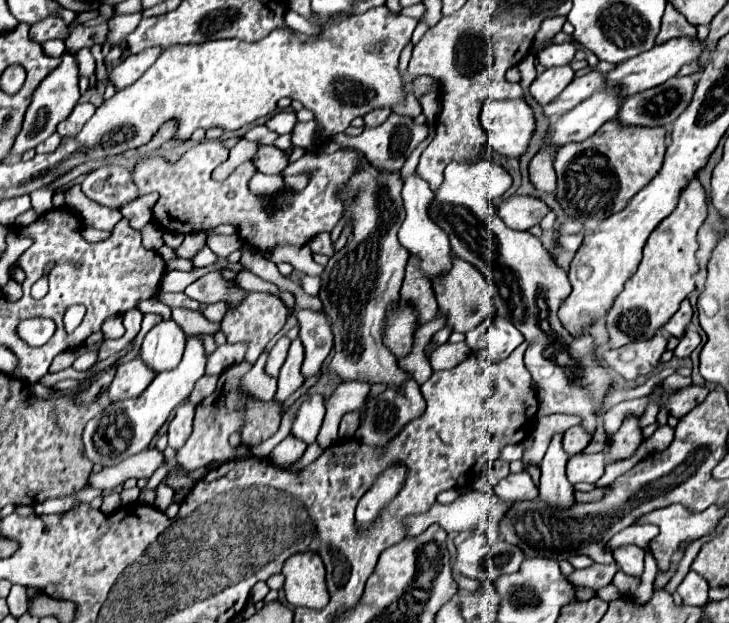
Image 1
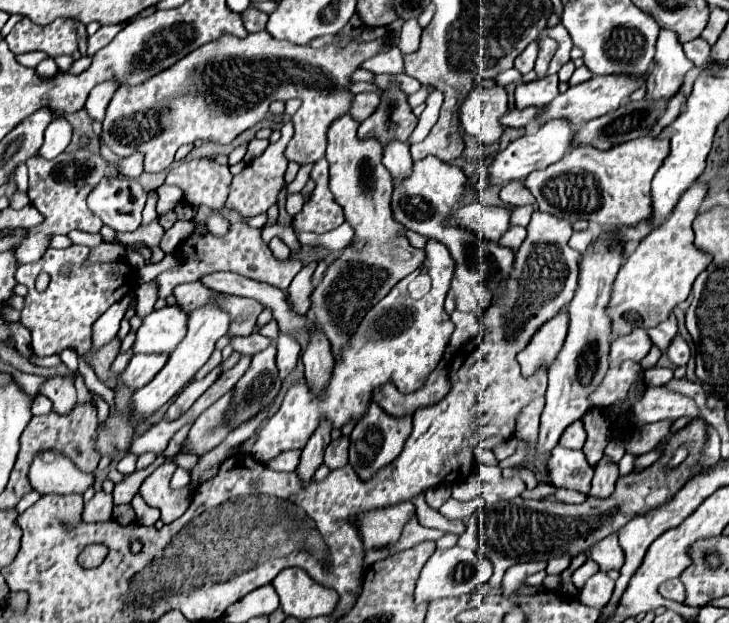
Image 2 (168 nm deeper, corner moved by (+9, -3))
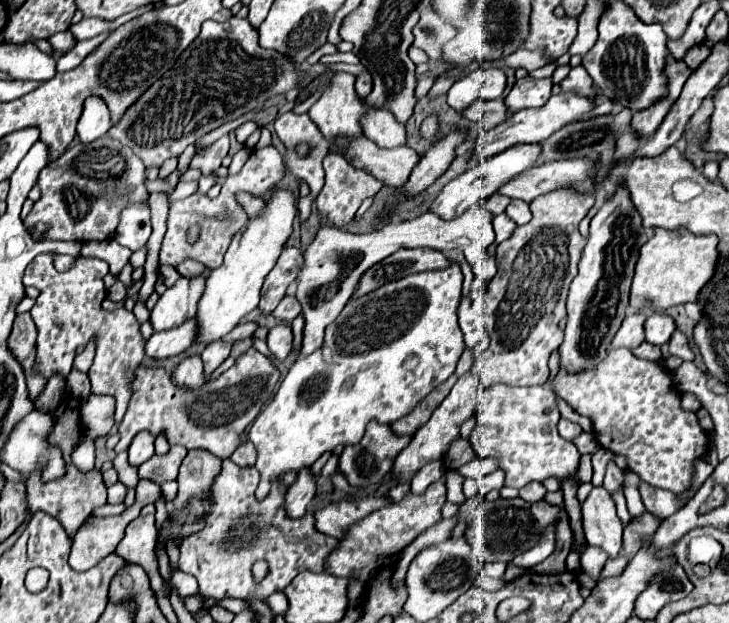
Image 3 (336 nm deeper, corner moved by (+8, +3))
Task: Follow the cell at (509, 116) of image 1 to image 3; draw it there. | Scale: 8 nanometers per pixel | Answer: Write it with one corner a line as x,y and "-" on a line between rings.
479,67
451,85
447,103
459,111
477,99
499,99
505,89
505,73
499,67

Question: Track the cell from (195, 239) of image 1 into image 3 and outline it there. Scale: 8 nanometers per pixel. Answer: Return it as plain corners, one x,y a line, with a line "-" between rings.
113,239
111,241
89,241
89,243
83,243
83,249
81,249
81,255
87,255
87,257
101,257
109,263
111,267
111,275
117,277
121,273
121,269
127,265
129,257
131,257
131,251
129,249
123,249
119,243
115,243

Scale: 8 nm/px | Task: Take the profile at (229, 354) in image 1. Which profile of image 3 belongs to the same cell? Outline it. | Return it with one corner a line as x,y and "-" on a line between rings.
221,339
205,347
205,351
201,353
201,359
203,359
203,373
207,379
229,357
229,353
231,353
231,343
225,343

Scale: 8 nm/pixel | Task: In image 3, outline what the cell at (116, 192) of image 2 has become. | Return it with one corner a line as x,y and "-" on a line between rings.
131,205
131,209
123,211
115,241
131,251
137,251
147,245
151,235
149,207
147,205

